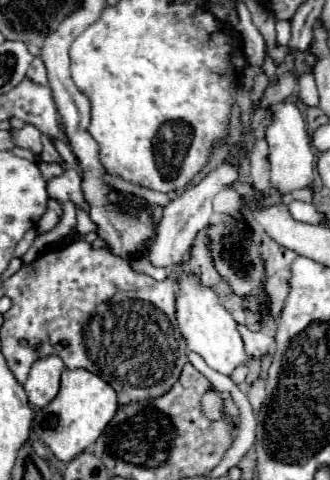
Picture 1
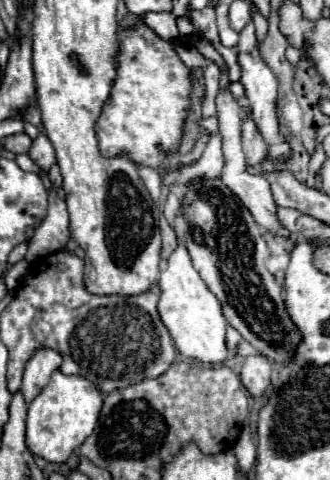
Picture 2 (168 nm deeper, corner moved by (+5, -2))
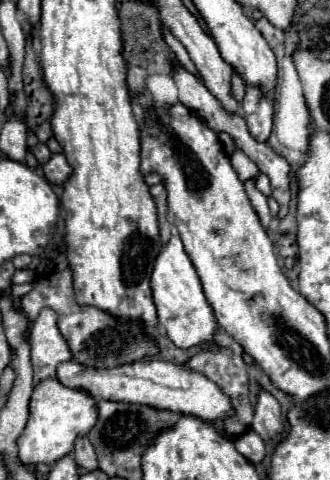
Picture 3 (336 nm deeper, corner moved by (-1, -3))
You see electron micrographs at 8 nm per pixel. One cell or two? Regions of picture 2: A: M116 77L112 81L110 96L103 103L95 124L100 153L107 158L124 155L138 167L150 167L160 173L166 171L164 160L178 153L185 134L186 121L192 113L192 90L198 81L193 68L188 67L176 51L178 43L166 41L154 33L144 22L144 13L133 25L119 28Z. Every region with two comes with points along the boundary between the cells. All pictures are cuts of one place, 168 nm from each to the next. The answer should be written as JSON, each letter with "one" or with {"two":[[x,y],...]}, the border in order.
{"A":"one"}

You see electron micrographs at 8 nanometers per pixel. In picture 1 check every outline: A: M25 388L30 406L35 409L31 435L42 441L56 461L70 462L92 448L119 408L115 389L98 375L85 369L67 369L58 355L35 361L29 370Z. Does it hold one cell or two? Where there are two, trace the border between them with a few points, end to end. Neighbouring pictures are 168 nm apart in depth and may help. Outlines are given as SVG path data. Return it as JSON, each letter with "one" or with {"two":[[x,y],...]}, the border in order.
{"A":{"two":[[66,368],[60,373],[59,387],[56,394],[43,406],[35,409]]}}

